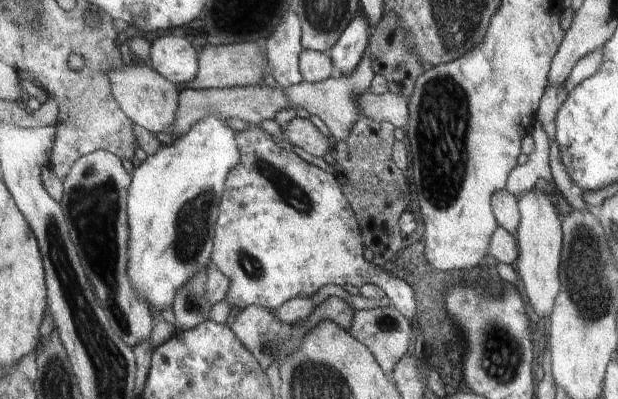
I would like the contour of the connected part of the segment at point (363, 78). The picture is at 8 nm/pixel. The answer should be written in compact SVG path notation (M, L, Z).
M366 52L359 67L352 75L336 75L328 80L311 83L302 81L297 85L288 87L265 87L252 85L249 87L232 87L225 89L184 89L180 91L180 105L177 110L176 120L171 126L170 133L184 136L199 121L210 113L220 113L226 118L240 118L252 125L258 126L264 120L274 120L276 112L292 108L304 108L313 115L319 116L332 131L338 142L346 140L353 124L359 120L359 106L357 96L364 91L370 91L375 79L370 53Z

